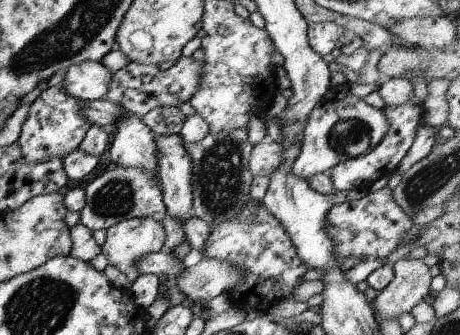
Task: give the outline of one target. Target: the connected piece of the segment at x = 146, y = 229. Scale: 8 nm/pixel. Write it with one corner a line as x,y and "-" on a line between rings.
153,217
130,218
105,229
105,242
100,249
108,258
108,264
124,273
128,282
132,284
138,275
133,263
141,255
160,251
164,245
164,237
161,222
157,222

